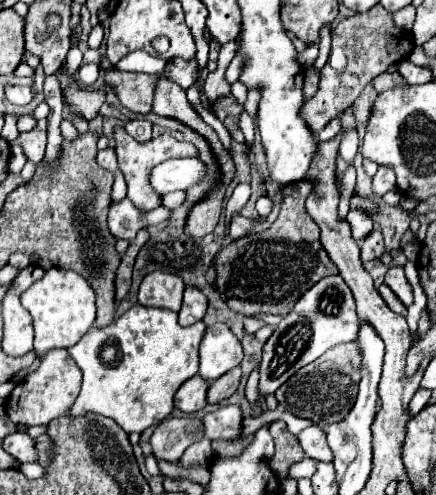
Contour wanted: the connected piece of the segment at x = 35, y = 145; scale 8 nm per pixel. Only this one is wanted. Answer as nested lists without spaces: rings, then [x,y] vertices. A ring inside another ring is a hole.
[[[38,120],[36,128],[18,136],[20,146],[28,162],[38,164],[46,152],[46,138],[48,138],[48,120]]]

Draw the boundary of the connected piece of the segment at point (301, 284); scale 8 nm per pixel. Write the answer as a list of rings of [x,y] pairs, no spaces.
[[[300,180],[282,188],[282,204],[276,222],[258,234],[244,236],[236,242],[226,244],[216,264],[216,290],[226,306],[242,316],[256,314],[288,314],[294,302],[312,288],[324,276],[336,274],[336,266],[328,260],[324,246],[320,244],[320,228],[308,216],[304,200],[312,192],[310,180]]]

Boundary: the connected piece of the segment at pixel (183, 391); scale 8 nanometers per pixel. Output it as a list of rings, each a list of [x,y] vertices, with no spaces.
[[[196,374],[178,388],[174,396],[174,406],[186,414],[198,412],[206,406],[206,390],[208,390],[208,384]]]

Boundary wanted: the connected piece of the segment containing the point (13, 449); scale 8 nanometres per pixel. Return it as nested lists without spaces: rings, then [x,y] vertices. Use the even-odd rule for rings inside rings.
[[[14,432],[4,438],[4,450],[20,462],[38,462],[38,450],[34,438],[26,432]]]

